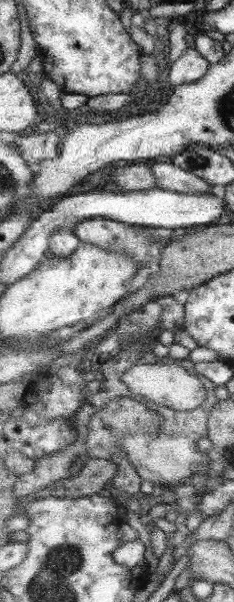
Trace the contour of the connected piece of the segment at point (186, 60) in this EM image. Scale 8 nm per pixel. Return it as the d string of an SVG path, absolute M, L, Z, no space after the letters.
M187 48L182 55L168 67L169 86L174 90L181 83L200 81L210 69L209 59L194 48Z

